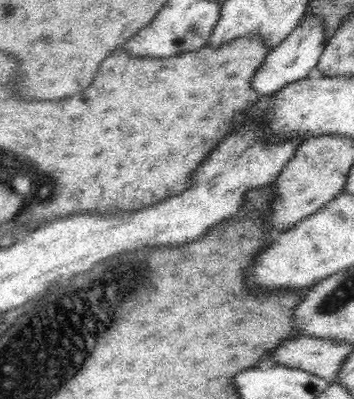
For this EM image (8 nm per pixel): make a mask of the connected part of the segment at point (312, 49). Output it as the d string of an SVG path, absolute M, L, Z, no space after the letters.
M323 16L305 18L279 46L275 46L268 52L266 59L259 65L253 75L253 90L261 95L270 95L286 84L312 75L327 44L322 18Z

